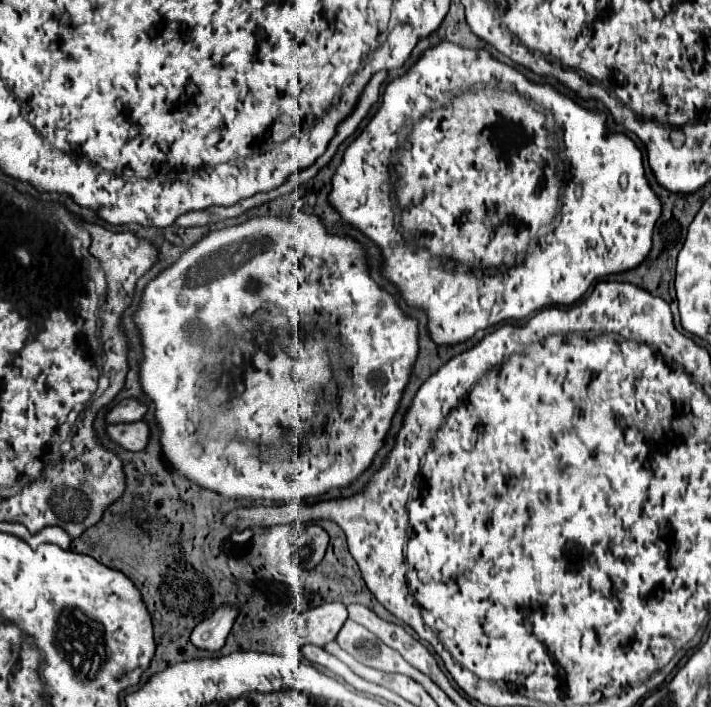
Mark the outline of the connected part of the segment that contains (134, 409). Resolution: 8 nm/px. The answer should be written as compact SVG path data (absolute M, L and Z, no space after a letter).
M123 399L121 403L117 403L107 415L105 415L105 421L109 425L113 423L129 423L129 421L139 421L143 415L145 415L147 407L133 401L133 399Z

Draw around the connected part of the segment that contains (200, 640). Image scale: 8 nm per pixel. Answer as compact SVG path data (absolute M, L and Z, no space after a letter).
M221 607L211 617L201 621L191 631L191 643L197 649L205 651L219 651L225 645L225 637L231 631L231 625L237 617L237 611L233 607Z

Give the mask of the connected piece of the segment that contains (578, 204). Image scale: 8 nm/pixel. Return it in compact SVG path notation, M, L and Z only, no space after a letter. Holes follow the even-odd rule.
M445 41L445 43L439 43L439 45L435 45L435 47L431 47L431 49L427 49L425 53L423 53L423 57L411 67L411 71L407 73L407 75L403 75L403 77L399 77L399 79L395 79L395 81L391 81L391 83L387 83L387 87L385 87L385 91L383 91L383 105L381 105L381 109L375 113L375 117L369 121L369 125L363 129L363 133L347 147L347 151L345 151L345 157L343 157L343 163L341 163L341 167L337 169L337 173L335 173L335 177L333 177L333 191L331 191L331 195L329 195L329 203L341 213L341 219L345 221L345 223L349 223L349 225L353 225L353 227L357 227L357 229L361 229L375 245L379 245L381 247L381 251L383 251L383 257L385 257L385 277L391 281L391 283L395 283L397 287L399 287L399 291L401 291L401 295L407 299L407 303L411 303L411 305L417 305L417 307L421 307L421 309L425 309L427 311L427 315L429 315L429 333L431 333L431 339L437 343L437 345L453 345L453 343L461 343L461 341L467 341L469 337L473 337L475 335L475 331L481 331L481 329L489 329L489 327L493 327L493 325L497 325L497 323L501 323L501 321L509 321L509 319L525 319L525 317L529 317L529 315L533 315L535 311L541 311L543 307L547 307L547 305L571 305L571 303L575 303L575 301L579 301L583 295L585 295L585 291L589 289L589 285L597 279L597 277L605 277L605 275L609 275L609 273L619 273L619 271L627 271L627 269L633 269L633 267L637 267L645 257L647 257L647 253L649 253L649 249L651 249L651 235L653 235L653 227L655 227L655 221L659 219L659 215L661 215L661 203L659 203L659 199L655 197L655 193L651 191L651 187L649 187L649 183L647 183L647 179L645 179L645 171L643 171L643 157L641 157L641 151L639 151L639 147L627 137L627 135L623 135L623 133L609 133L607 131L607 127L605 127L605 115L603 113L599 113L599 111L589 111L589 109L583 109L583 107L579 107L573 99L569 99L569 97L565 97L565 95L559 95L559 93L555 93L549 85L535 85L535 83L531 83L531 81L527 81L517 69L513 69L513 67L509 67L509 65L505 65L505 63L499 63L499 61L495 61L487 51L483 51L483 49L463 49L463 47L459 47L459 45L455 45L455 43L449 43L449 41ZM491 79L495 79L501 87L507 87L507 89L501 89L501 87L497 87L497 89L485 89L485 87L489 87L489 81ZM411 132L409 135L409 147L407 149L403 149L401 151L401 155L399 155L399 161L397 161L397 165L395 165L395 173L397 173L397 183L393 181L393 161L397 159L397 151L400 145L400 137L405 136ZM563 163L569 167L569 179L565 179L563 181L563 189L561 189L561 181L559 181L559 175L565 171L565 167L563 167ZM393 185L395 185L395 199L399 199L401 201L401 209L399 209L399 219L401 219L401 233L403 233L403 237L409 233L409 235L414 235L415 239L418 242L418 233L419 233L419 245L417 245L417 249L427 248L431 251L431 259L429 261L425 261L423 257L421 257L421 263L419 263L419 257L417 259L409 259L409 255L407 255L407 243L403 241L403 237L401 237L401 233L399 233L399 225L397 225L397 221L395 221L395 213L393 213ZM559 201L561 201L561 219L559 219L559 223L557 223L557 227L555 227L555 231L551 231L549 235L545 235L545 237L541 237L539 239L539 243L535 245L535 249L533 251L529 251L529 253L525 253L525 249L527 249L527 241L531 239L531 235L537 231L537 227L541 227L543 223L551 223L553 219L555 219L555 215L557 215L557 211L559 211ZM501 265L505 265L505 267L513 267L513 271L495 271L497 267L501 267Z

